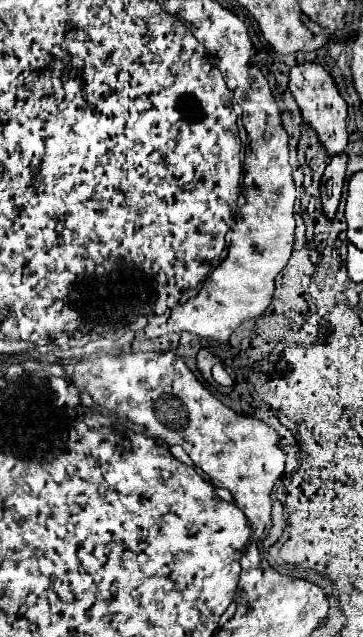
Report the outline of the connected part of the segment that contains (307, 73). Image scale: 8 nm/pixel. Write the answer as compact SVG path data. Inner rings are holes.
M297 64L289 72L289 90L301 110L301 116L307 126L311 126L319 138L319 142L325 146L327 156L337 156L347 146L347 104L337 92L337 86L329 72L319 64Z

